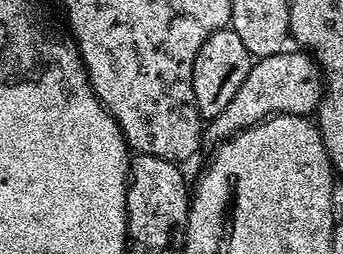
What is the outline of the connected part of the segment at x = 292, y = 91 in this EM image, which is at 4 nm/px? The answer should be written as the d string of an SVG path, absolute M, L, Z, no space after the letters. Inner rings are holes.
M292 48L282 54L266 56L253 61L246 80L242 80L242 88L234 95L234 100L218 112L218 116L211 119L206 126L206 138L219 144L263 122L269 116L278 114L298 114L308 116L320 104L320 95L324 92L324 83L317 59L311 53L300 48Z

